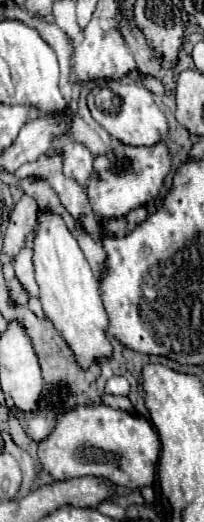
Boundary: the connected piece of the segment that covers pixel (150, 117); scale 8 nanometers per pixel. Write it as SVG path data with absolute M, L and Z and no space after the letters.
M102 81L88 95L88 107L92 117L118 141L126 145L154 145L166 131L168 123L162 109L156 103L156 97L136 81Z

